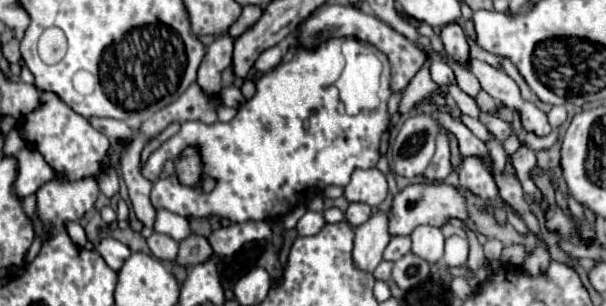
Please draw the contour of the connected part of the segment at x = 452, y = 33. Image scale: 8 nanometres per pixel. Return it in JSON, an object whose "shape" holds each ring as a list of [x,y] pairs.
{"shape":[[[449,23],[449,25],[443,25],[441,31],[439,31],[439,37],[447,49],[447,53],[465,69],[469,69],[469,43],[467,43],[467,37],[461,29],[461,25],[457,23]]]}

